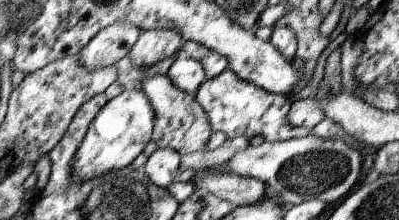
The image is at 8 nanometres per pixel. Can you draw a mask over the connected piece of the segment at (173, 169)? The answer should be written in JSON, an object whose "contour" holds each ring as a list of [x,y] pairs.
{"contour":[[[170,148],[156,149],[142,167],[145,175],[156,186],[167,189],[180,172],[180,154]]]}

